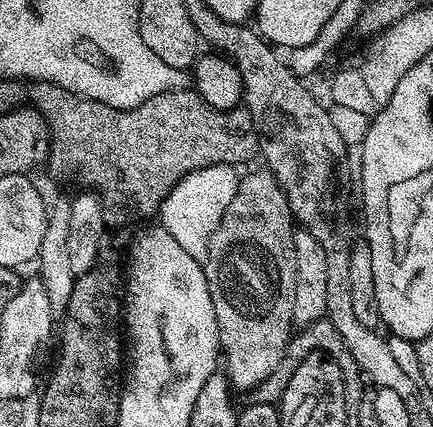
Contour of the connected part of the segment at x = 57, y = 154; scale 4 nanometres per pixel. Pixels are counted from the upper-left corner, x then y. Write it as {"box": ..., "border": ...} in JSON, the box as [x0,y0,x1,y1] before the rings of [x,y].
{"box":[29,82,259,227],"border":[[[33,82],[29,98],[36,109],[42,111],[49,125],[50,166],[61,178],[73,178],[78,174],[86,187],[100,195],[105,210],[106,227],[125,226],[140,218],[149,218],[158,213],[161,203],[181,178],[208,166],[240,167],[240,162],[249,162],[259,154],[257,132],[248,109],[212,110],[196,89],[160,90],[151,100],[130,110],[116,110],[107,104],[99,104],[90,98],[80,98],[67,88],[59,88],[54,82]]]}

